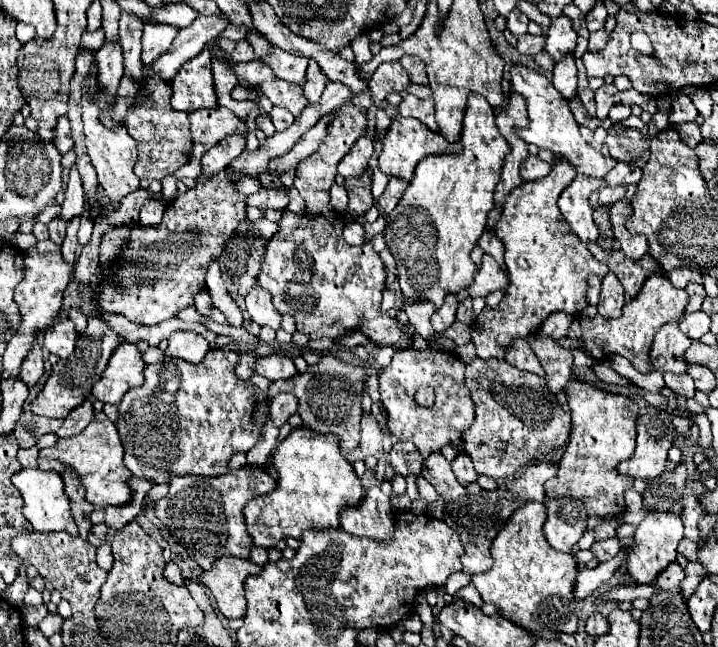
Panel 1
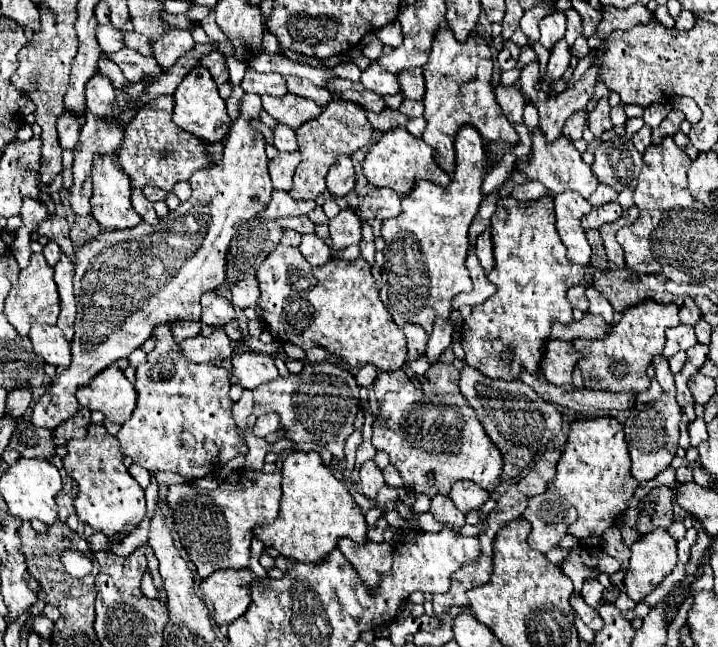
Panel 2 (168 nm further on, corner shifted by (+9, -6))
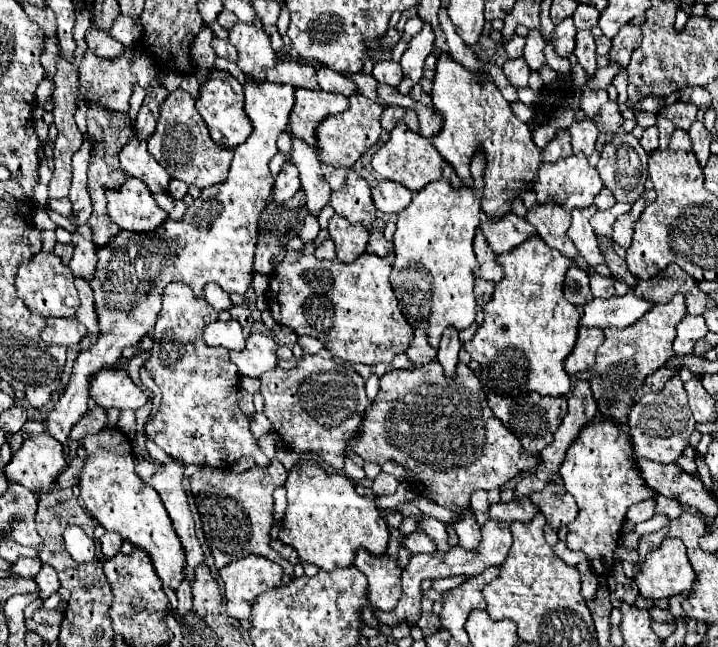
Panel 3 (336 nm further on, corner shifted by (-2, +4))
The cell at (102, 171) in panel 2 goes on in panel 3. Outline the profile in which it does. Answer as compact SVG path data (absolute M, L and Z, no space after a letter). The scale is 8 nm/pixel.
M129 177L123 187L107 189L109 217L131 233L155 233L167 219L167 213L157 207L147 185L141 179Z

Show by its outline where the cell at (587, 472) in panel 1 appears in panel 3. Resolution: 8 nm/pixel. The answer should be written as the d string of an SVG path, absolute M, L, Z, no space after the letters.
M613 421L589 423L569 447L561 465L561 477L565 487L575 495L579 507L577 519L569 525L567 547L571 551L583 551L593 571L603 577L613 567L613 549L617 547L627 509L639 501L655 497L651 489L643 485L639 471L635 469L629 433Z

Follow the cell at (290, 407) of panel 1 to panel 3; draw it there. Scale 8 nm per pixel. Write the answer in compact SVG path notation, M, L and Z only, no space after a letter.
M255 413L249 421L251 421L249 429L251 429L251 433L253 433L255 439L259 439L261 435L265 435L271 429L271 423L269 423L269 419L263 413Z

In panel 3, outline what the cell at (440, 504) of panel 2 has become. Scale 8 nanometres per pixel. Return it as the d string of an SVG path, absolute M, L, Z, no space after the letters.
M471 509L463 511L463 519L455 523L455 531L459 535L459 545L463 549L479 549L479 541L481 541L481 533L479 533L479 525L471 513Z

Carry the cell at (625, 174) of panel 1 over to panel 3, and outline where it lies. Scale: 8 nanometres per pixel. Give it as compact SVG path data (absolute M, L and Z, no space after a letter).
M601 189L601 193L595 197L595 201L593 201L593 205L599 209L599 211L605 211L605 209L611 209L613 205L615 205L617 201L615 201L615 197L613 197L613 193L609 191L609 189Z

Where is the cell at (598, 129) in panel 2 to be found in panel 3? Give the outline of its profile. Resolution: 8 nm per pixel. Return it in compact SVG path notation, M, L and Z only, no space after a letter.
M607 101L595 117L587 117L587 119L593 121L597 125L597 129L601 133L605 133L605 135L617 133L621 129L621 125L623 125L623 117L621 117L619 105L615 101Z

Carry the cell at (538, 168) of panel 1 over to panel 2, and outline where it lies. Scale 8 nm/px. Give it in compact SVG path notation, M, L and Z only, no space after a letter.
M526 181L526 183L520 183L512 189L512 197L518 201L534 201L544 195L548 195L548 189L536 181Z

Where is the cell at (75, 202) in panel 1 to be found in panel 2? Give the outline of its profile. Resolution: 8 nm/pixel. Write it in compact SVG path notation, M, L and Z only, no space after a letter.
M52 215L48 219L44 219L44 223L40 223L40 227L34 229L38 235L50 237L54 239L62 251L72 259L72 241L70 241L70 223L64 217Z

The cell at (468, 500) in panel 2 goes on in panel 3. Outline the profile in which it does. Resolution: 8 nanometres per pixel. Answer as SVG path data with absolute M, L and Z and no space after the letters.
M477 491L471 495L471 511L489 511L493 503L499 503L499 491Z

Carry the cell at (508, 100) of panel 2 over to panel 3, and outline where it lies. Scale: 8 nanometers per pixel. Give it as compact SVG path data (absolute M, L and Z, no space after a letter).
M523 57L521 59L507 59L503 65L503 71L515 87L527 87L527 79L529 79L531 69Z

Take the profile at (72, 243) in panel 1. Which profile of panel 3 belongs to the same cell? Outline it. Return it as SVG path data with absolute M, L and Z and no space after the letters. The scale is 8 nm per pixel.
M81 279L75 281L77 285L77 291L81 295L81 307L77 311L77 319L89 329L89 333L85 335L85 339L79 343L79 351L91 347L95 341L97 341L97 335L99 335L99 321L97 321L97 313L95 313L95 303L93 303L93 291L87 283L83 283Z

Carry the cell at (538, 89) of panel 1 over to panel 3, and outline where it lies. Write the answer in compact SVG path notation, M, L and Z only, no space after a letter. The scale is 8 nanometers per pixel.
M571 155L553 165L541 165L533 189L535 189L537 201L541 205L545 205L547 201L555 201L557 205L563 205L567 211L571 211L571 209L589 207L593 203L593 197L603 189L603 183L599 179L597 169L593 169L587 163L585 155Z

